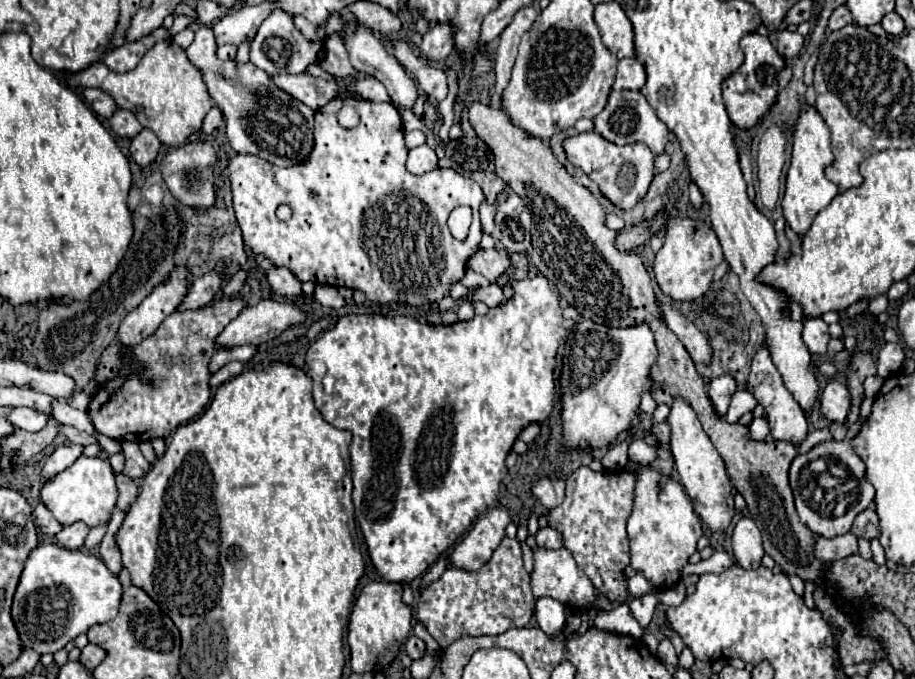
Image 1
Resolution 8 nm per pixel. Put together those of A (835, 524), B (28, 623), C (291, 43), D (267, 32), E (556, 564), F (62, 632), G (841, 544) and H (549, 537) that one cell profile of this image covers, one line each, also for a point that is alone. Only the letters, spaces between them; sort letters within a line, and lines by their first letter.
A
B F
C D
E
G
H

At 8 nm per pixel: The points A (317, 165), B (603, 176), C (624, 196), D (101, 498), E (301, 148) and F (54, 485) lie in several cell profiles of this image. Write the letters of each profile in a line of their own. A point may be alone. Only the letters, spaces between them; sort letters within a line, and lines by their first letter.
A
B C
D F
E

